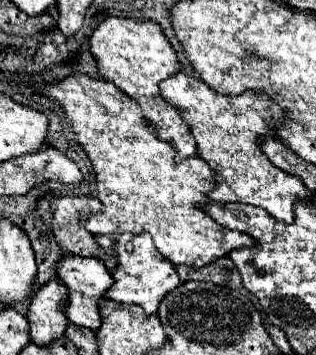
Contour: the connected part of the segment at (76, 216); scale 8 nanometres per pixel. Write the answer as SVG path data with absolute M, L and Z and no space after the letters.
M62 196L56 198L52 204L54 212L54 226L52 232L62 246L64 254L74 256L94 256L100 258L108 270L116 268L116 258L100 248L94 234L90 234L86 228L82 228L82 220L86 216L102 212L102 204L96 198L90 196Z

